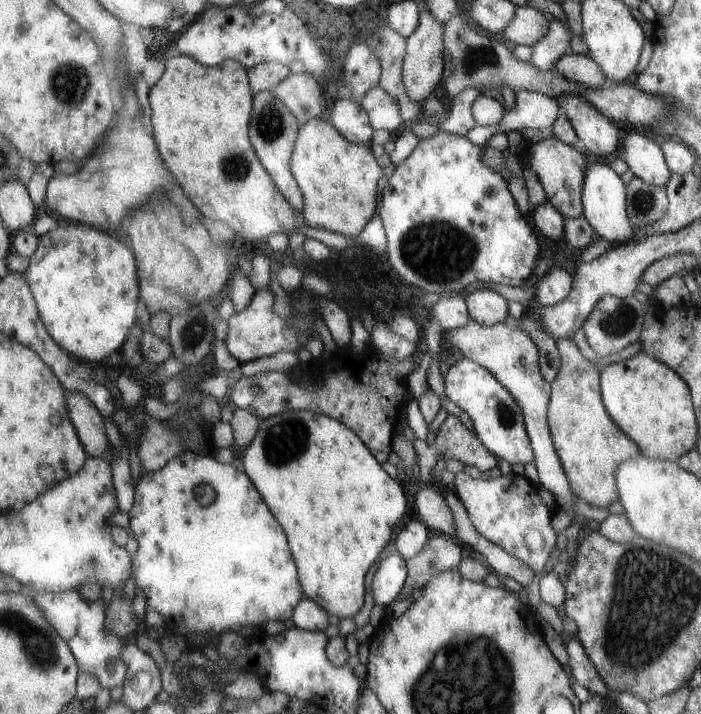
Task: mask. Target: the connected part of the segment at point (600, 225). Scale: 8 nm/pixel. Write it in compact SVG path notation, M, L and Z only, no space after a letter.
M593 158L592 160L588 160L587 164L587 171L584 173L584 182L583 182L583 194L582 194L582 201L583 201L583 216L584 218L590 223L590 226L594 230L594 234L597 238L602 238L604 240L608 240L610 243L616 242L618 245L622 245L626 242L630 242L630 240L635 239L635 227L633 224L630 222L630 219L628 218L627 215L627 206L626 206L626 189L625 185L622 184L622 180L620 180L620 176L608 166L608 164L602 164L602 162L595 162L595 159L600 159L600 158Z

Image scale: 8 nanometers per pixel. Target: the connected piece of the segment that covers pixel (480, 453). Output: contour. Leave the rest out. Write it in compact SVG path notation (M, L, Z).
M450 415L445 420L445 423L441 426L437 434L437 444L442 452L443 458L456 459L462 461L468 466L475 466L480 475L488 475L492 470L499 468L500 458L495 452L484 444L484 441L474 432L470 432L468 426L462 422L462 420L456 415Z

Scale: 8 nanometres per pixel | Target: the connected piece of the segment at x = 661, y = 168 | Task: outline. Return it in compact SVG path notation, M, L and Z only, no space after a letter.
M630 129L620 154L635 177L665 190L672 172L666 164L661 146L653 139Z

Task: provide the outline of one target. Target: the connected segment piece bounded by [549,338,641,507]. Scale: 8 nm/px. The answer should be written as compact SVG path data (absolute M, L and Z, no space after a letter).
M572 338L560 339L558 344L560 376L552 383L549 414L555 445L573 494L590 506L608 507L619 499L616 471L624 461L640 456L641 452L606 412L597 367L584 358Z

